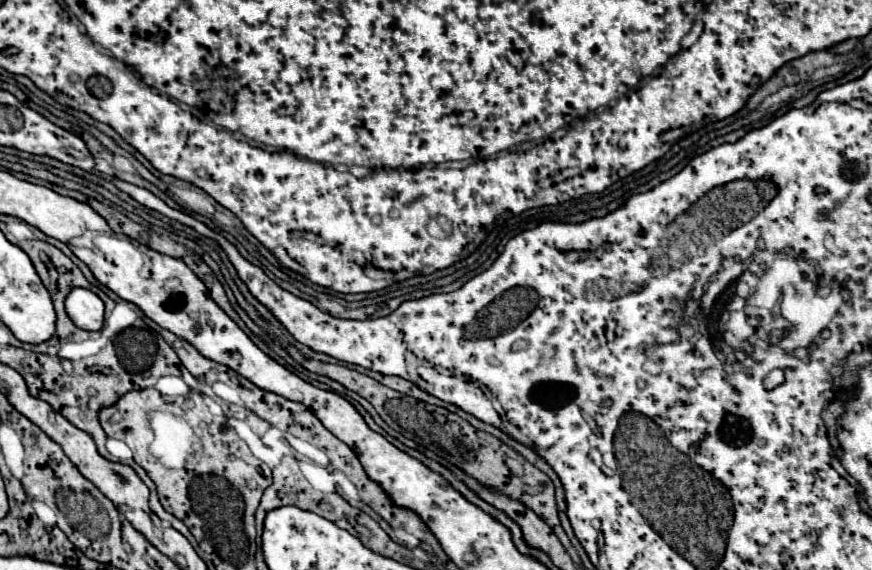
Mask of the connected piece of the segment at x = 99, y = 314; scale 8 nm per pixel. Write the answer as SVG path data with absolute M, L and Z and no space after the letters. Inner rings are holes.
M73 288L65 300L65 310L73 324L81 330L101 330L103 326L103 302L97 294L85 288Z

